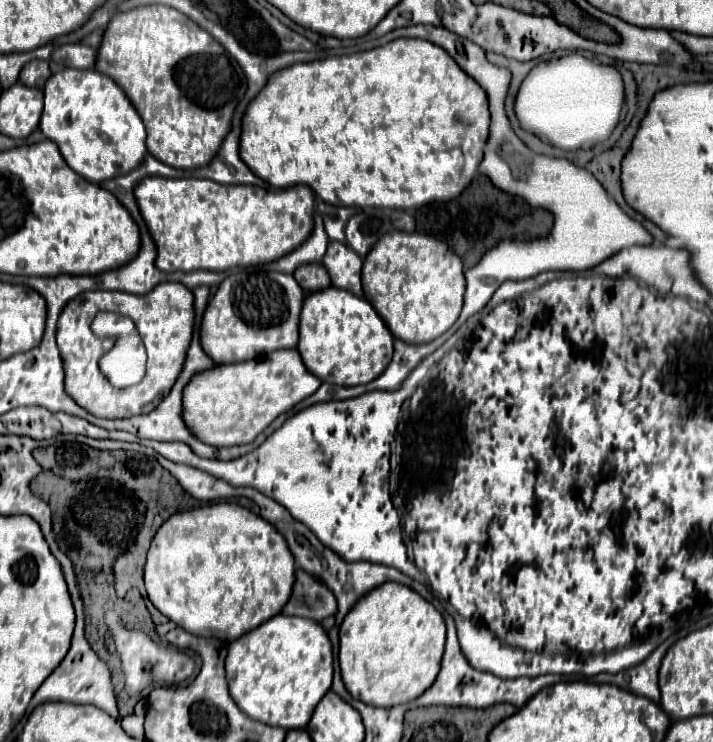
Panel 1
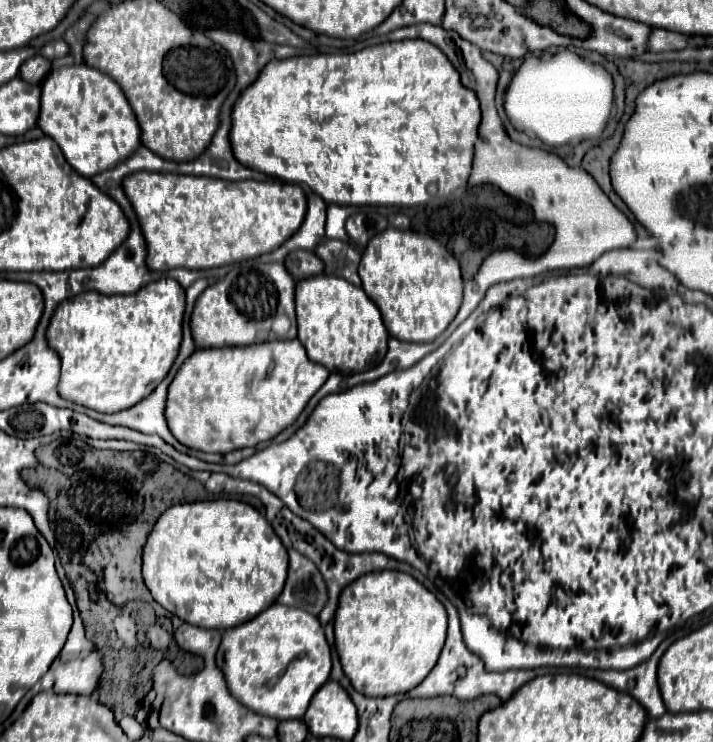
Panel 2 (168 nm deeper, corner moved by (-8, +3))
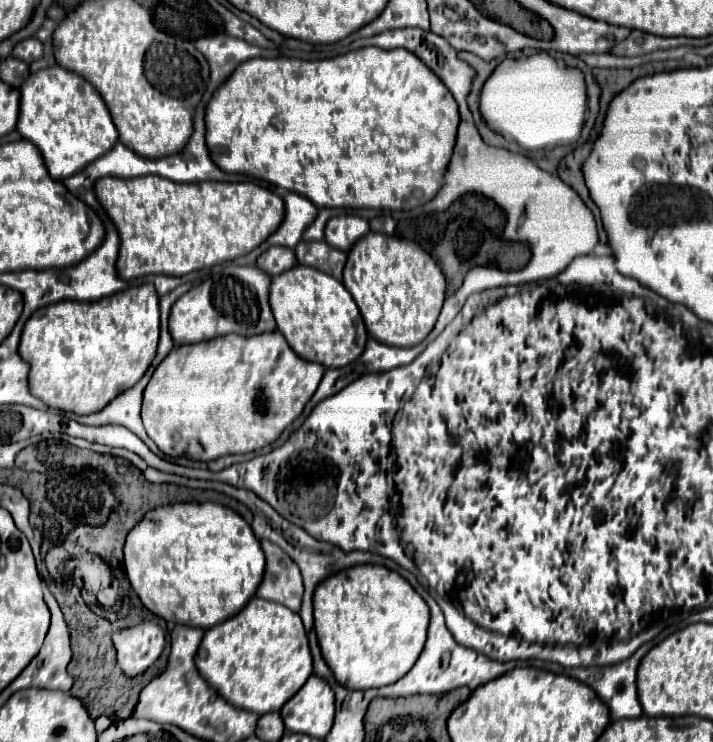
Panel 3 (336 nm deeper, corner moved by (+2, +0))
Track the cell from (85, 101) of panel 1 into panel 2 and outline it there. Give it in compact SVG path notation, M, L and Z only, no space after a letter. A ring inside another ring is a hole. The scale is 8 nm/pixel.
M61 66L41 84L41 112L37 126L51 136L71 168L85 178L113 168L141 144L139 124L121 88L107 74L87 66Z

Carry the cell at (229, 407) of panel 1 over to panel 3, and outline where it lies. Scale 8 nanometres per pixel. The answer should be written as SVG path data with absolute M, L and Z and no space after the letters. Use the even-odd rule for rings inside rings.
M279 331L253 337L231 333L197 345L179 345L155 369L143 393L143 425L155 445L171 457L211 461L231 453L257 451L273 443L295 417L301 415L305 403L315 393L323 371L323 365L297 357Z

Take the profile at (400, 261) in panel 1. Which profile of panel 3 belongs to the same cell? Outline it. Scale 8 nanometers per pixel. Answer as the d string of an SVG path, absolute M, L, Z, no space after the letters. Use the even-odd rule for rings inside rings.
M367 233L349 251L343 285L365 317L367 333L395 347L419 345L435 327L445 301L445 277L435 259L415 241Z

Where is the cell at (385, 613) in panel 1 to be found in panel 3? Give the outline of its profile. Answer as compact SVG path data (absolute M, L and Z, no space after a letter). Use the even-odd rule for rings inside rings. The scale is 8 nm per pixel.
M355 565L325 579L315 595L315 631L325 663L347 689L379 689L409 673L425 647L429 607L395 571L383 565Z

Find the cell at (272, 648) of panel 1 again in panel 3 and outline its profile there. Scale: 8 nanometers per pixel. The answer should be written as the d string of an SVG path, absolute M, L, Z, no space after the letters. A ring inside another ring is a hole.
M253 597L233 619L205 631L195 665L225 701L259 715L279 711L313 675L313 657L301 617L285 605L259 597Z

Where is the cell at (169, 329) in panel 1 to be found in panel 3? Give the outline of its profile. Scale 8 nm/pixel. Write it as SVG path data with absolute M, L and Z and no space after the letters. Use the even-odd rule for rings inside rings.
M145 283L145 285L129 287L129 289L121 291L121 293L115 293L111 297L105 297L105 299L99 299L99 301L93 301L93 303L85 303L85 301L59 301L59 303L53 303L53 305L37 309L31 315L31 319L25 323L25 329L23 329L23 335L21 335L19 353L31 365L29 389L31 389L31 393L35 397L39 397L45 405L61 409L61 411L71 411L71 413L77 413L77 415L91 415L91 413L97 413L103 407L107 407L109 401L113 401L117 395L121 395L121 391L131 389L145 375L145 371L149 369L149 365L155 359L157 345L159 345L159 295L157 295L153 283Z

